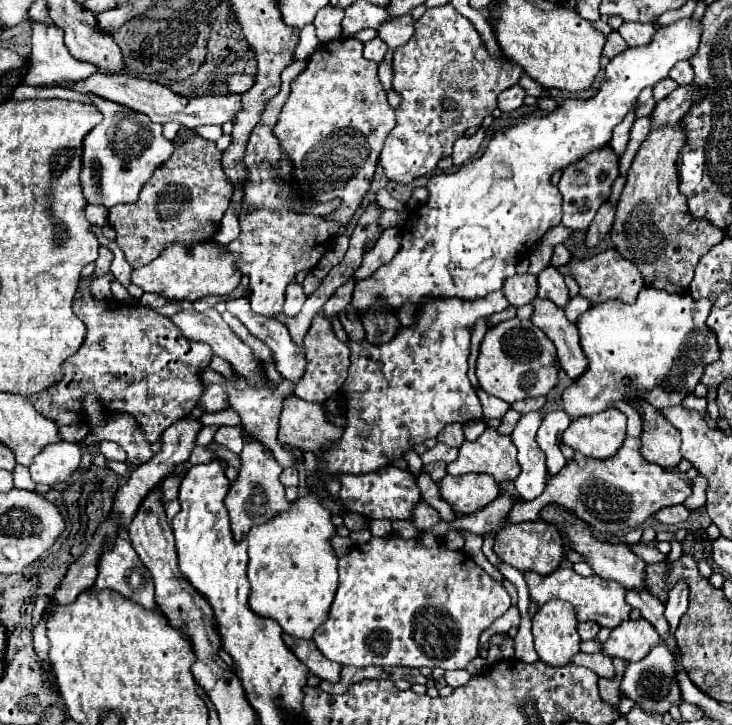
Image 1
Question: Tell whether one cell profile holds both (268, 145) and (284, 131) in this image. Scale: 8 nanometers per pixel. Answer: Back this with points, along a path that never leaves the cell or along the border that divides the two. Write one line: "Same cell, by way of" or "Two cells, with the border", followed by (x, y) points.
Two cells, with the border (290, 92), (274, 126), (273, 135), (280, 141), (280, 146), (283, 150), (282, 158), (290, 161), (292, 165), (291, 178)

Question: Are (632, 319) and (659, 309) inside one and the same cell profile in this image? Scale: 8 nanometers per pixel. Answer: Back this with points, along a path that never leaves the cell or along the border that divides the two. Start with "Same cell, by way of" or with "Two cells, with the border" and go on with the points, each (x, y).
Same cell, by way of (645, 316)

